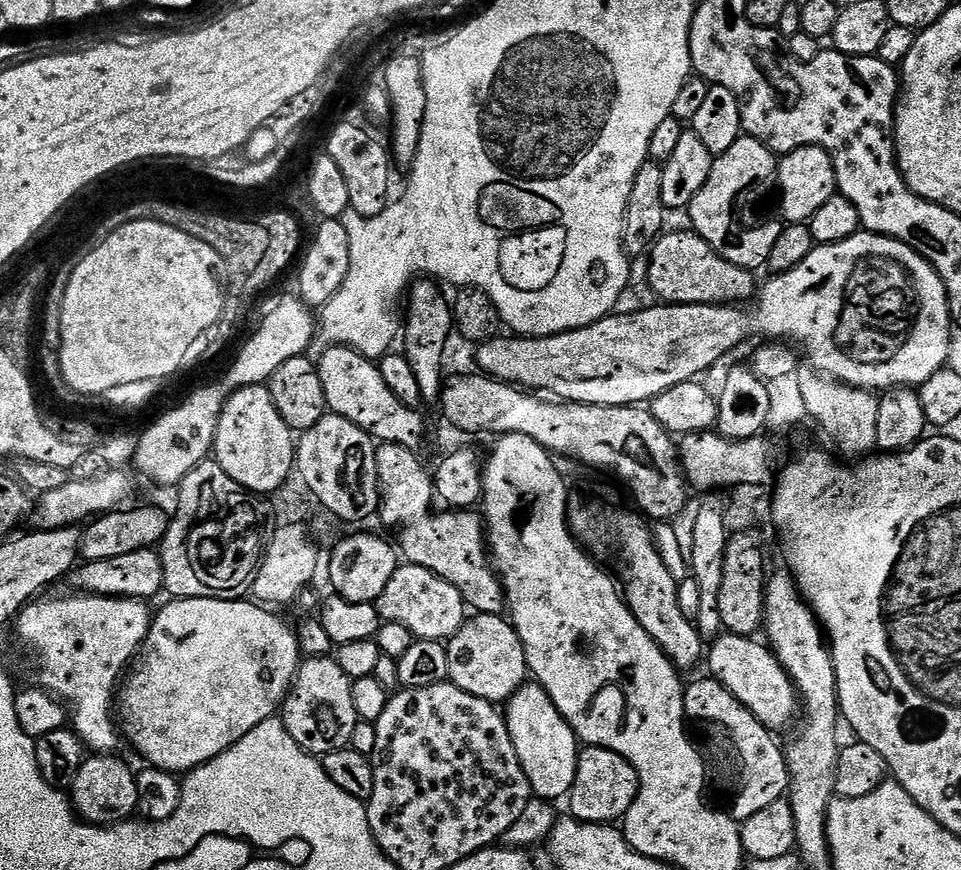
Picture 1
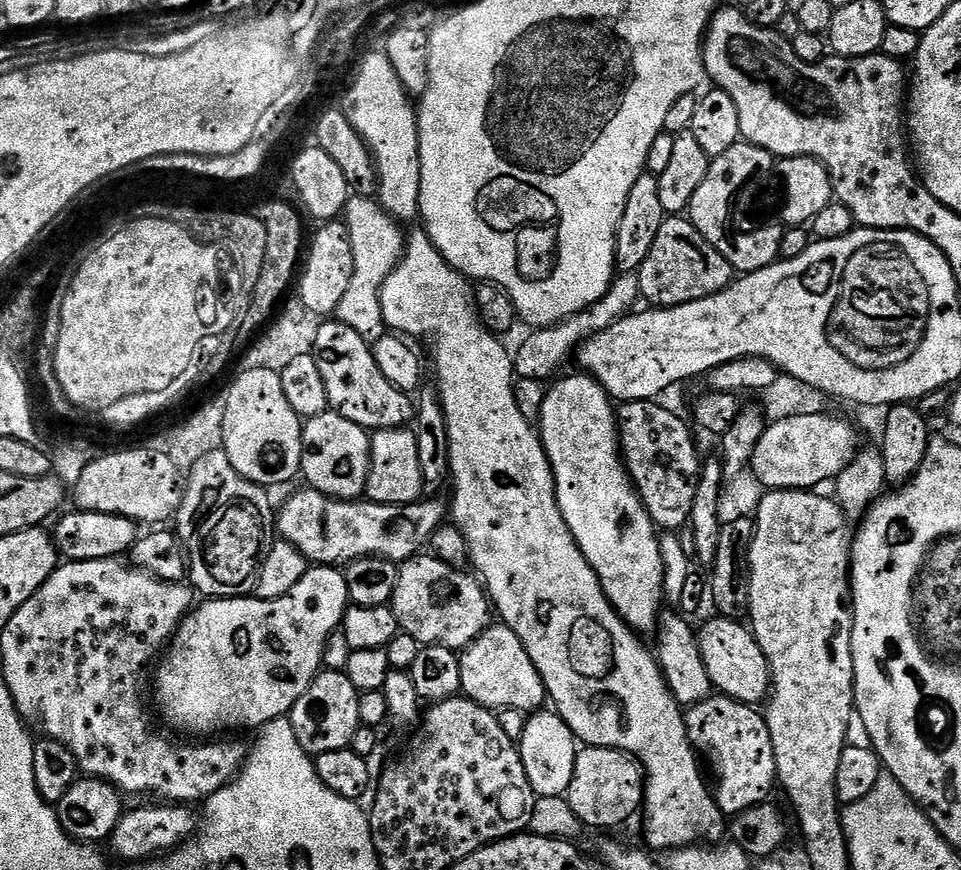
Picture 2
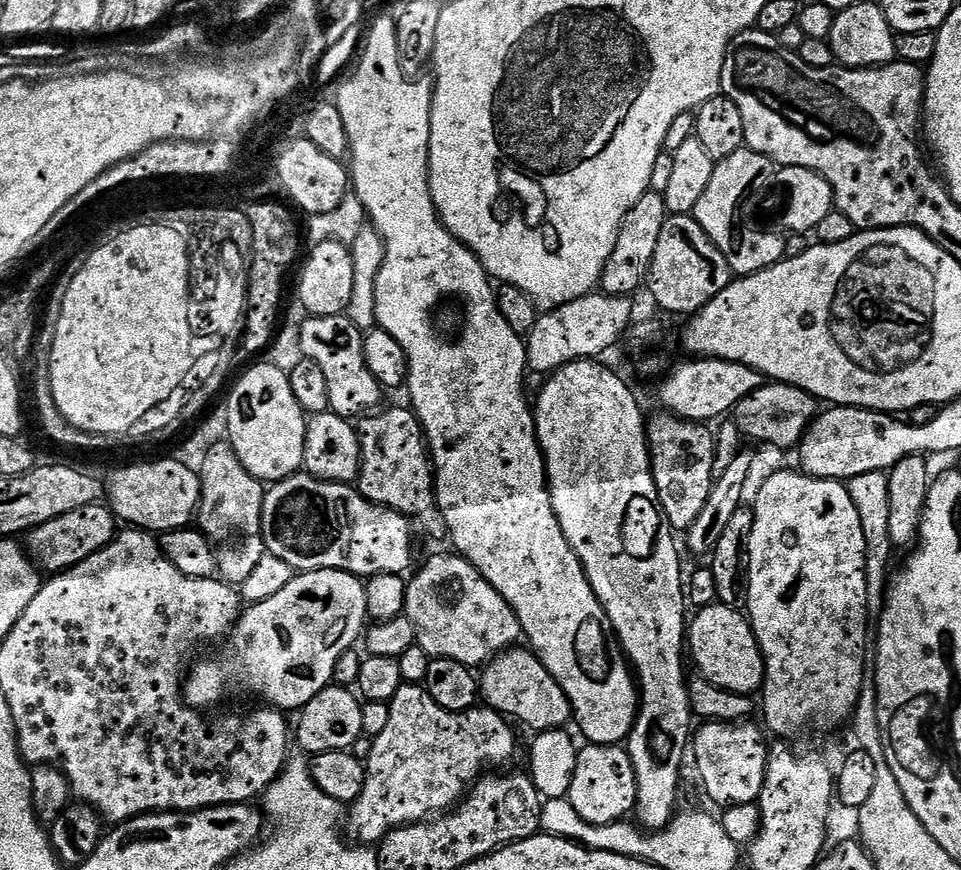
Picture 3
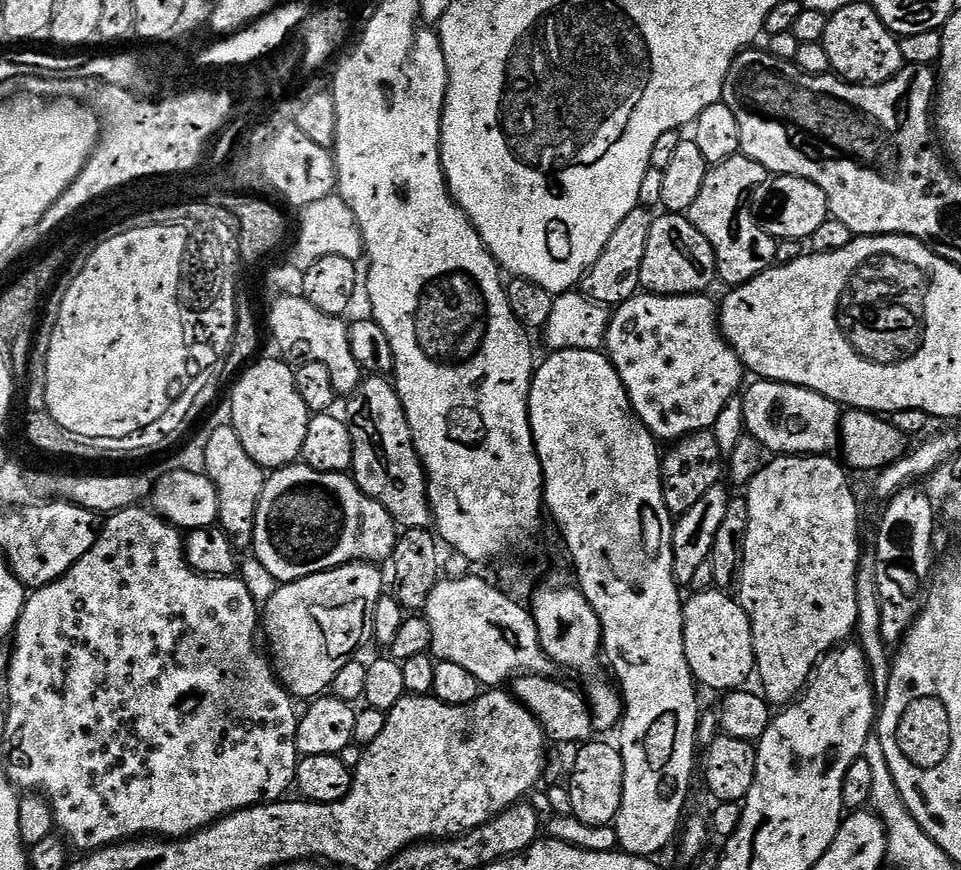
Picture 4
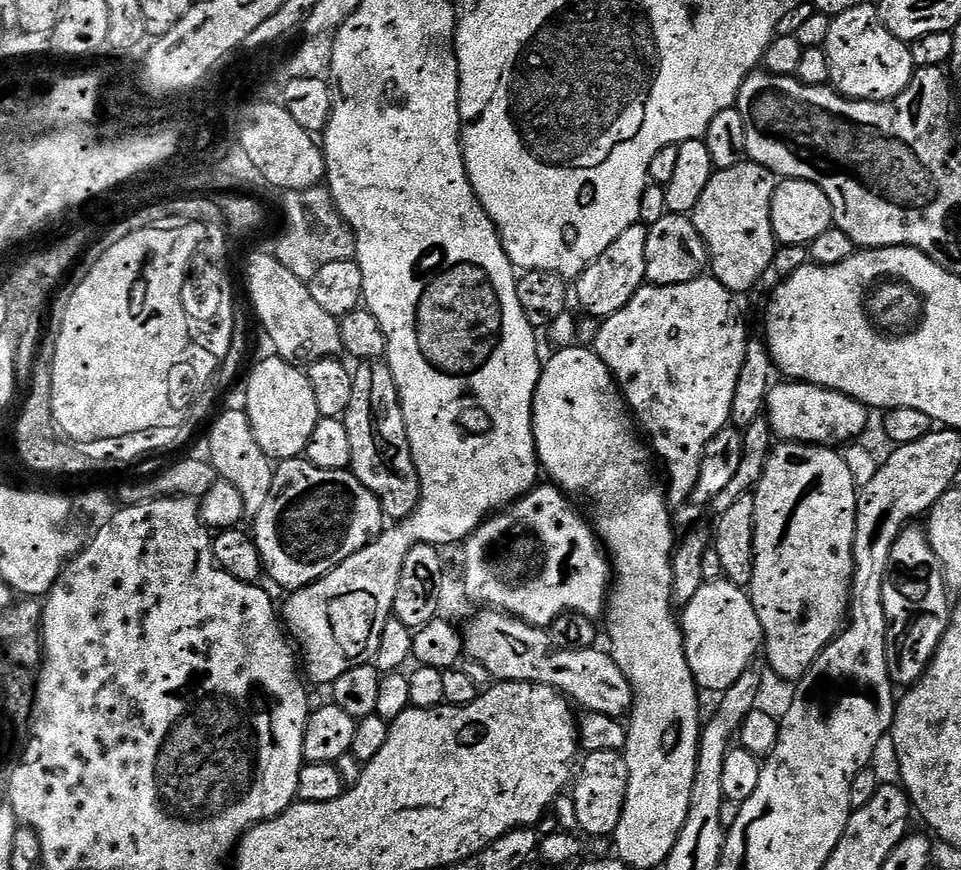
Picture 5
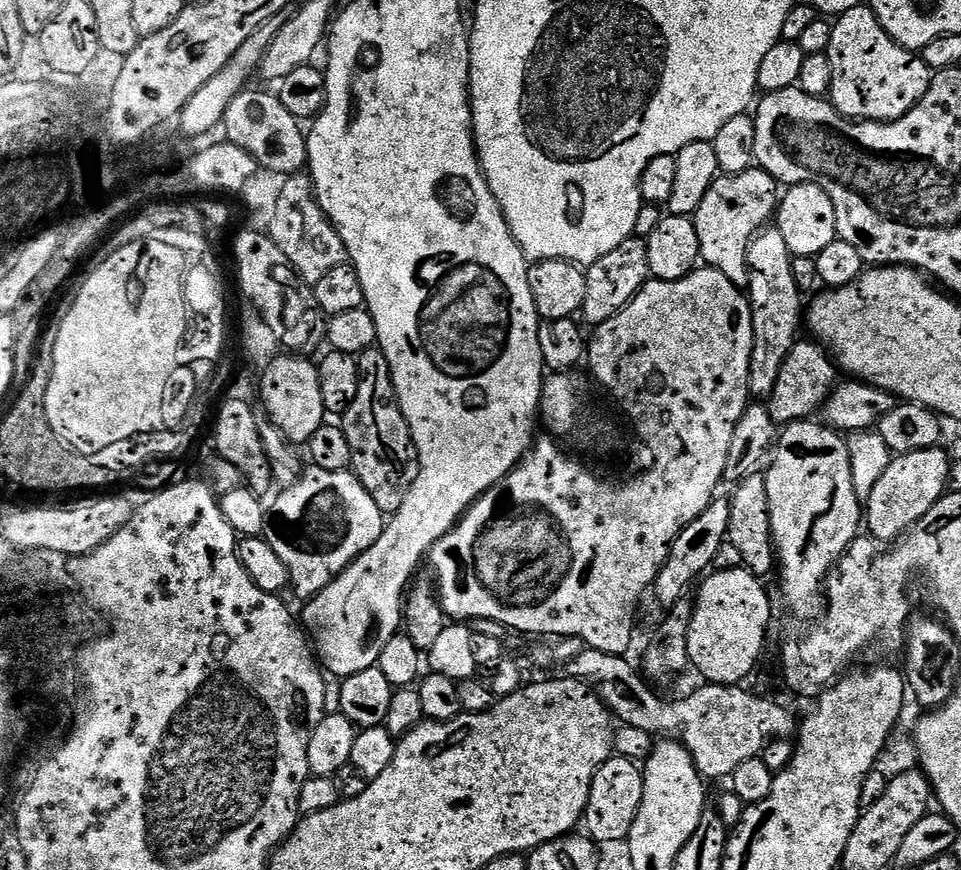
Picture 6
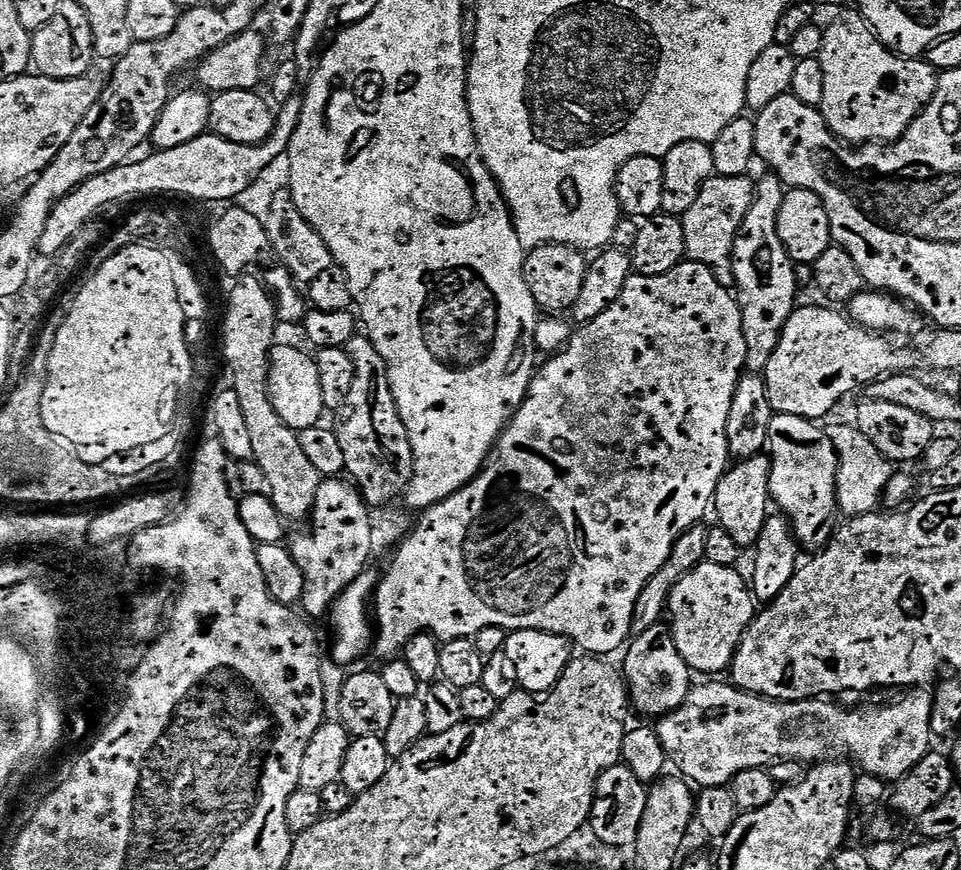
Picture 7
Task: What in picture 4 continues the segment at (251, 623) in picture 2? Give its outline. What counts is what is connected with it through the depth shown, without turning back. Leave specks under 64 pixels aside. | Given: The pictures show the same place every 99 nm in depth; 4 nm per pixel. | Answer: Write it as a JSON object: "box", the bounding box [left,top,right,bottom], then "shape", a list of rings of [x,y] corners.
{"box":[262,562,385,702],"shape":[[[357,562],[355,564],[343,564],[341,568],[335,568],[329,572],[322,574],[314,574],[307,576],[301,580],[295,580],[289,584],[280,584],[277,592],[272,598],[265,603],[262,608],[262,632],[268,635],[268,644],[272,647],[270,659],[276,669],[277,676],[280,677],[280,683],[284,685],[285,690],[300,702],[311,702],[327,693],[331,689],[334,678],[338,674],[338,670],[342,670],[342,666],[349,658],[355,657],[356,652],[360,648],[360,643],[367,637],[370,632],[370,626],[374,622],[374,610],[378,610],[378,602],[381,596],[385,595],[384,576],[379,572],[377,565],[372,562]]]}

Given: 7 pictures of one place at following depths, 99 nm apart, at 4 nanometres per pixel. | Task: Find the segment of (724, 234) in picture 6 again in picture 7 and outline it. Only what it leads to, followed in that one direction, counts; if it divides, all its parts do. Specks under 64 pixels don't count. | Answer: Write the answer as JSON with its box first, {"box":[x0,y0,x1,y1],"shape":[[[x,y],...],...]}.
{"box":[683,175,756,287],"shape":[[[751,175],[711,176],[698,194],[698,202],[683,216],[684,250],[689,261],[705,264],[716,275],[722,287],[735,285],[732,251],[738,230],[756,197],[756,184]]]}

